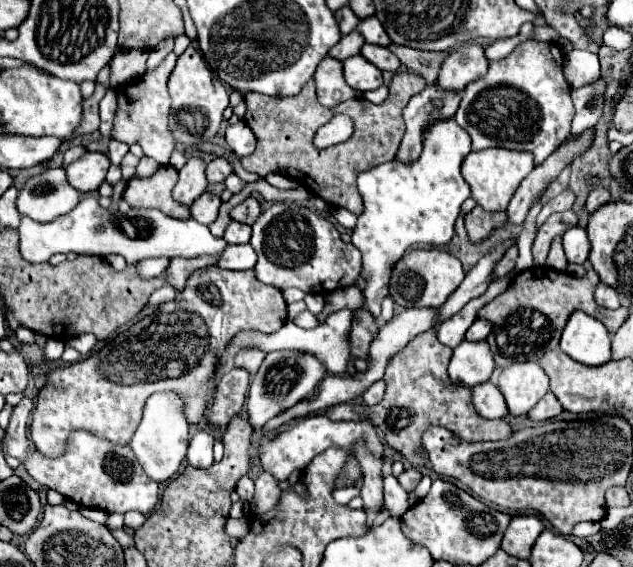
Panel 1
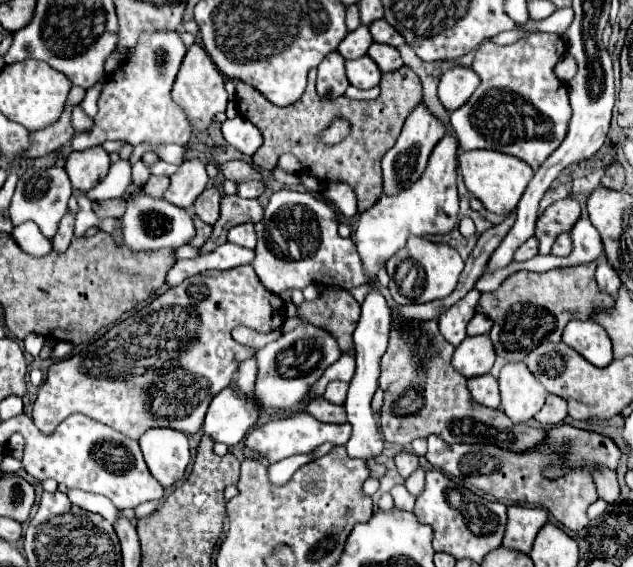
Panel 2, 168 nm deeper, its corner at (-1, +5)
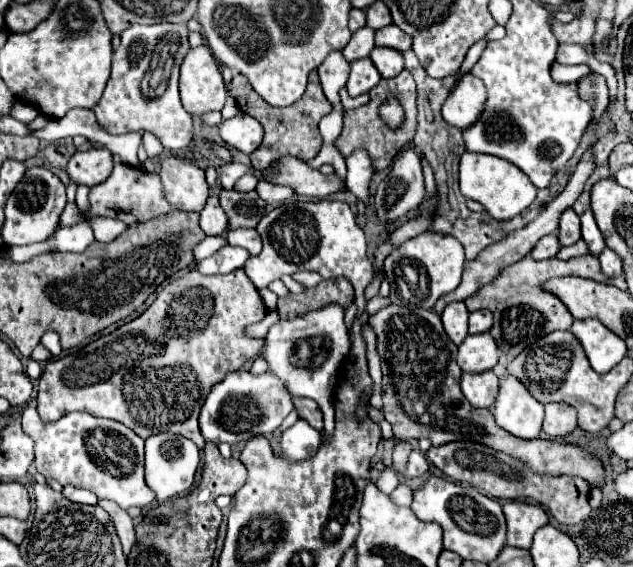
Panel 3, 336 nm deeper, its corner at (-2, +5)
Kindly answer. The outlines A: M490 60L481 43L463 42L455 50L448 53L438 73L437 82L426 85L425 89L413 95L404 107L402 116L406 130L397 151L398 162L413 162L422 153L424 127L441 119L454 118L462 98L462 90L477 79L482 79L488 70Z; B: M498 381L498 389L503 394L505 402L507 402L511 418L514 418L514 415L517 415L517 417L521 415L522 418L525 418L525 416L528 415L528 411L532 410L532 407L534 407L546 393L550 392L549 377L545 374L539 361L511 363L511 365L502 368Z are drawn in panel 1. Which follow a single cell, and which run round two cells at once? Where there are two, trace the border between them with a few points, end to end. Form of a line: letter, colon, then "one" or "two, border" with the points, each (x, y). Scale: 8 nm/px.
A: two, border (437, 81), (440, 86), (446, 89), (461, 92)
B: one

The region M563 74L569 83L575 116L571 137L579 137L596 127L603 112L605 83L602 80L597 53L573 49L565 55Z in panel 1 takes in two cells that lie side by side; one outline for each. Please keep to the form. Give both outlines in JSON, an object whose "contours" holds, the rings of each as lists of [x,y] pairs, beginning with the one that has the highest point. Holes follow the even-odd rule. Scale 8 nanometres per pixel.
{"contours":[[[[573,49],[565,55],[563,74],[572,90],[597,83],[602,78],[598,54]]],[[[600,79],[597,83],[571,90],[571,99],[576,110],[570,128],[571,137],[579,137],[586,130],[596,127],[604,109],[605,87],[604,80]]]]}

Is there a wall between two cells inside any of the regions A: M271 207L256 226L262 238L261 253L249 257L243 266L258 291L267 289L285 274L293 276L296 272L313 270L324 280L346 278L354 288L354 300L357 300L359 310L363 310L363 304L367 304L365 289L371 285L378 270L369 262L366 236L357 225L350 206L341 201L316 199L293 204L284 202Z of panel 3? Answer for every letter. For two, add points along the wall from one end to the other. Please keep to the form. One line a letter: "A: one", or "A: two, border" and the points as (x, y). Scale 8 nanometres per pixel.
A: one

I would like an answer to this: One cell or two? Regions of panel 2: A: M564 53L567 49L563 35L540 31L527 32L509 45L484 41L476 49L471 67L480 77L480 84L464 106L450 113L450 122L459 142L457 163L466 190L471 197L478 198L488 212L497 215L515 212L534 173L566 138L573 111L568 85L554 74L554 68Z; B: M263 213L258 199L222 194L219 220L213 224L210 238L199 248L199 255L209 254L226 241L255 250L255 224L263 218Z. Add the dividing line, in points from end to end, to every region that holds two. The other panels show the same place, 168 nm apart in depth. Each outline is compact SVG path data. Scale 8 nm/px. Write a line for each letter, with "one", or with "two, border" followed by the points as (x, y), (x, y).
A: two, border (460, 150), (482, 148), (514, 155), (522, 160), (533, 173)
B: two, border (254, 225), (251, 222), (238, 223), (227, 233), (227, 240)

